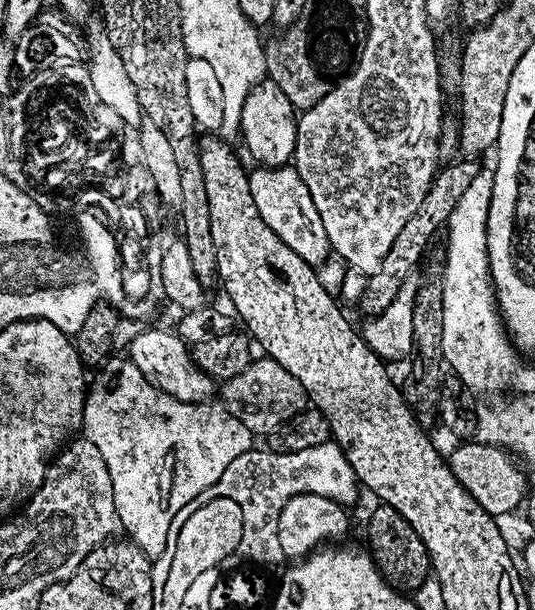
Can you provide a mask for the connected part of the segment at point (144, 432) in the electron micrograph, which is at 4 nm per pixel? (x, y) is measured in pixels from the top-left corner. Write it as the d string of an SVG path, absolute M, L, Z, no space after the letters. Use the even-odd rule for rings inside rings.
M129 357L106 359L97 374L86 392L80 431L84 438L96 445L96 449L100 449L104 465L108 465L121 530L127 531L125 534L145 555L157 557L166 548L168 529L176 513L202 495L204 489L216 485L224 469L228 469L236 457L255 446L256 436L217 402L182 403L164 394L146 380L144 373L136 369Z

